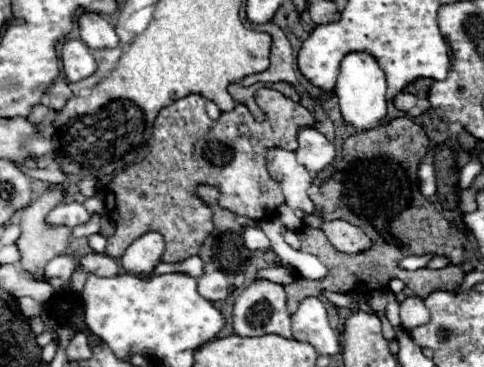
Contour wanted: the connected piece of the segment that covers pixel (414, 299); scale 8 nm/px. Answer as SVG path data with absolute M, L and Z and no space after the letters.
M409 296L405 302L401 302L401 324L409 332L421 324L429 322L429 310L419 296Z

